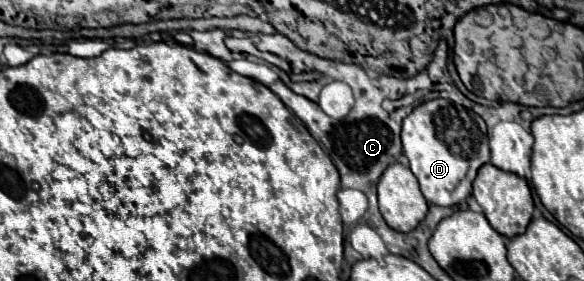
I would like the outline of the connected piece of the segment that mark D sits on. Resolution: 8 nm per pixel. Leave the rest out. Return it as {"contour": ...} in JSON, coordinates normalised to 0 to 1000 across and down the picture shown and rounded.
{"contour":[[[740,352],[716,374],[688,438],[688,516],[692,516],[692,552],[702,573],[702,601],[719,651],[723,694],[736,730],[750,737],[777,737],[795,722],[808,687],[808,644],[815,637],[818,601],[839,573],[839,523],[836,523],[836,473],[829,423],[767,352]]]}

